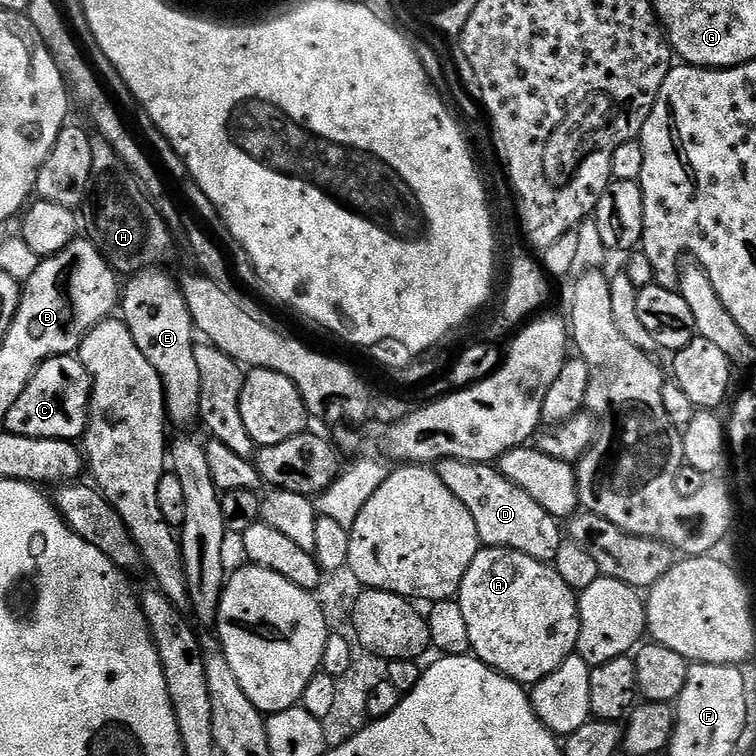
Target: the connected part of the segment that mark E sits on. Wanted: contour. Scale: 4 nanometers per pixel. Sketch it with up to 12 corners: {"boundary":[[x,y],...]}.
{"boundary":[[161,270],[118,296],[162,408],[197,423],[200,375],[188,308]]}

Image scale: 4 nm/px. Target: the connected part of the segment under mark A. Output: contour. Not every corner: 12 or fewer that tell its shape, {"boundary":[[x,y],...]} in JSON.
{"boundary":[[481,547],[454,603],[471,655],[521,686],[573,651],[543,560]]}

